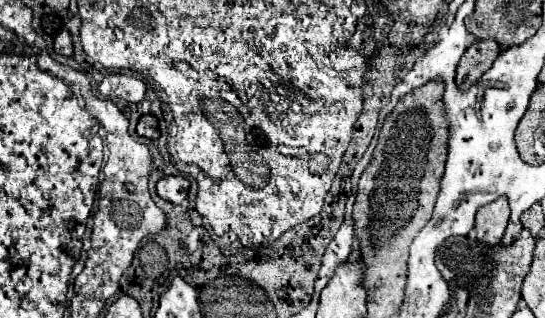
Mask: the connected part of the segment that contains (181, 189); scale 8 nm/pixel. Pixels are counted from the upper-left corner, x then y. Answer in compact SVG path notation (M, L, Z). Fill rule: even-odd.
M164 176L156 184L156 192L160 198L172 204L180 204L188 194L188 186L190 182L184 176Z

